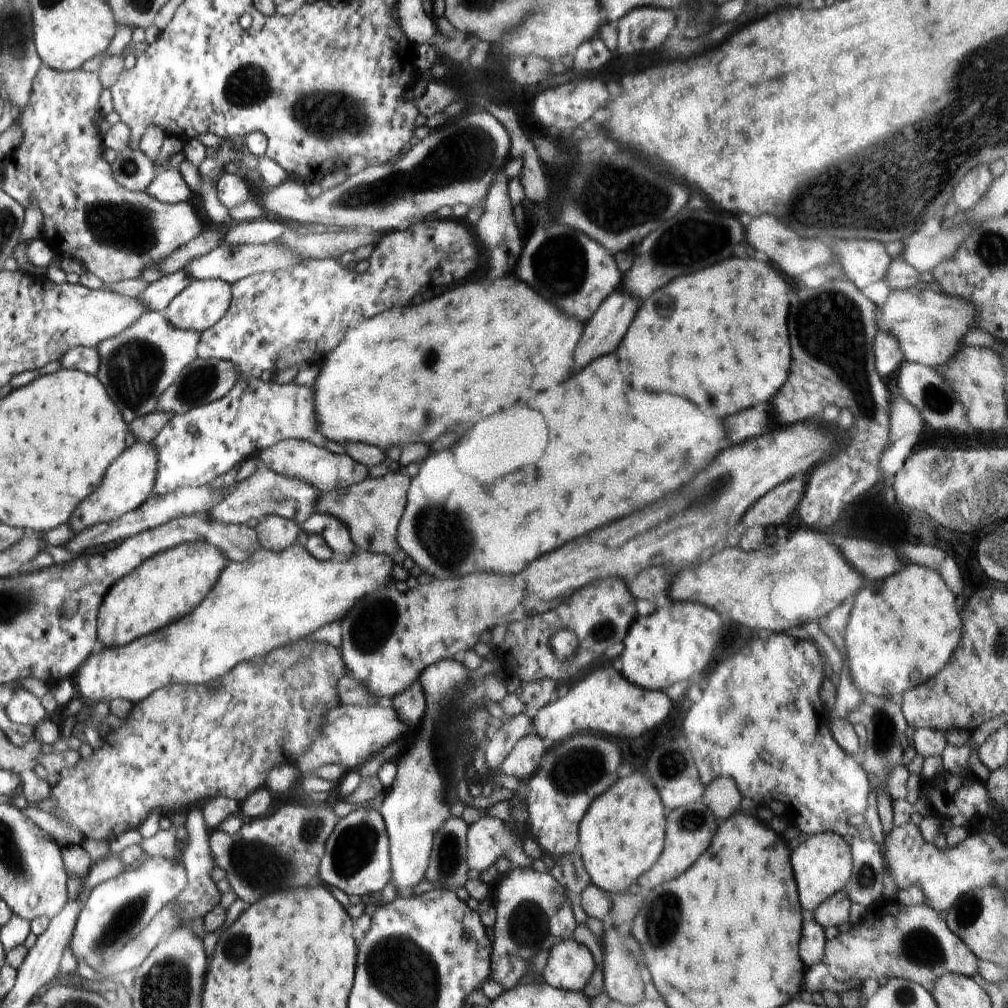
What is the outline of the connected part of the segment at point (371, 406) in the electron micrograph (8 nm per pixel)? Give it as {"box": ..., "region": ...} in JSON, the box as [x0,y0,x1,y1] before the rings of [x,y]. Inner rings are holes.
{"box":[312,276,586,449],"region":[[[504,276],[486,284],[460,284],[456,288],[446,290],[442,296],[432,298],[424,304],[408,304],[408,306],[392,306],[392,309],[386,310],[370,319],[363,319],[358,322],[355,328],[352,328],[343,338],[337,348],[330,352],[330,355],[324,359],[320,366],[320,373],[316,378],[312,388],[314,390],[314,409],[317,415],[317,429],[328,440],[344,444],[346,442],[365,443],[384,449],[389,445],[398,444],[398,442],[432,442],[434,438],[438,438],[440,434],[452,430],[452,432],[462,432],[470,430],[472,424],[484,416],[494,414],[498,408],[506,408],[506,406],[514,406],[520,400],[532,400],[538,394],[538,378],[546,378],[548,386],[558,386],[562,384],[574,370],[574,350],[576,344],[581,338],[586,322],[576,322],[566,314],[560,314],[554,306],[550,306],[542,296],[538,296],[530,286],[526,286],[522,280]],[[514,302],[518,302],[520,310],[526,310],[528,315],[518,314],[518,310],[514,312]]]}

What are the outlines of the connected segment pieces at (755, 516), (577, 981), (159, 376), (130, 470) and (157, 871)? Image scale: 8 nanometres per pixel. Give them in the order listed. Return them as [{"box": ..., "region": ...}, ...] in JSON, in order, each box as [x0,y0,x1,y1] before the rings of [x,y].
[{"box":[741,474,806,526],"region":[[[796,474],[783,484],[764,494],[754,502],[741,519],[741,524],[750,526],[784,525],[792,511],[798,508],[806,491],[806,480],[802,474]]]},{"box":[541,939,595,991],"region":[[[569,939],[552,946],[541,974],[553,988],[583,991],[595,966],[590,950]]]},{"box":[97,311,200,422],"region":[[[146,311],[141,318],[138,318],[137,322],[134,322],[134,325],[124,330],[124,333],[103,341],[97,347],[100,356],[97,378],[101,380],[110,398],[121,410],[125,422],[132,422],[140,416],[154,413],[159,408],[160,396],[165,394],[165,391],[172,385],[178,374],[182,373],[184,368],[197,360],[200,338],[200,332],[175,328],[167,320],[165,312]]]},{"box":[68,441,157,533],"region":[[[135,441],[134,445],[124,450],[109,467],[97,493],[93,493],[77,507],[68,522],[72,531],[81,533],[98,523],[116,521],[117,518],[145,505],[145,501],[153,494],[157,469],[157,455],[152,442]]]},{"box":[70,858,187,968],"region":[[[146,858],[122,874],[106,880],[92,888],[84,907],[79,913],[70,950],[79,962],[84,958],[92,968],[100,968],[106,958],[110,958],[116,950],[128,945],[162,910],[183,890],[187,884],[185,867],[180,859],[170,861],[164,858]]]}]

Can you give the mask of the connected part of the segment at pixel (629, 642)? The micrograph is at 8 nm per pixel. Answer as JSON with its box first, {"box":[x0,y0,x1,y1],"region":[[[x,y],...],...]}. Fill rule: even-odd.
{"box":[620,602,720,691],"region":[[[668,602],[668,608],[660,607],[654,614],[646,618],[636,618],[634,624],[628,628],[626,638],[624,638],[624,652],[620,655],[622,658],[621,674],[626,679],[641,689],[666,691],[674,682],[686,680],[696,672],[702,672],[710,660],[712,652],[716,646],[716,634],[720,630],[720,618],[714,610],[710,610],[705,605],[694,602]]]}

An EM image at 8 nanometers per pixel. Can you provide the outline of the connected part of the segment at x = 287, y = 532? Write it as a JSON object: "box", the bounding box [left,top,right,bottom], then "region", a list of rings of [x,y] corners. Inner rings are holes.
{"box":[254,515,302,552],"region":[[[269,515],[254,528],[259,544],[275,552],[284,551],[297,543],[299,529],[302,529],[300,525],[277,515]]]}

